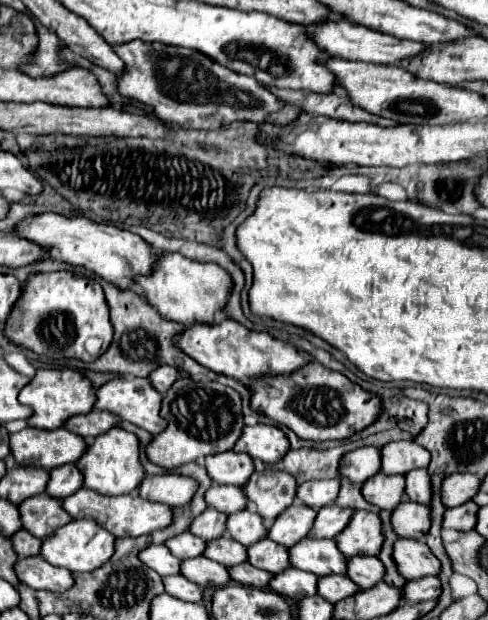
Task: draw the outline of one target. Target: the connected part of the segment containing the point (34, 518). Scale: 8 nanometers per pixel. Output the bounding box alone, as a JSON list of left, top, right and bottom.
[18,492,72,538]

